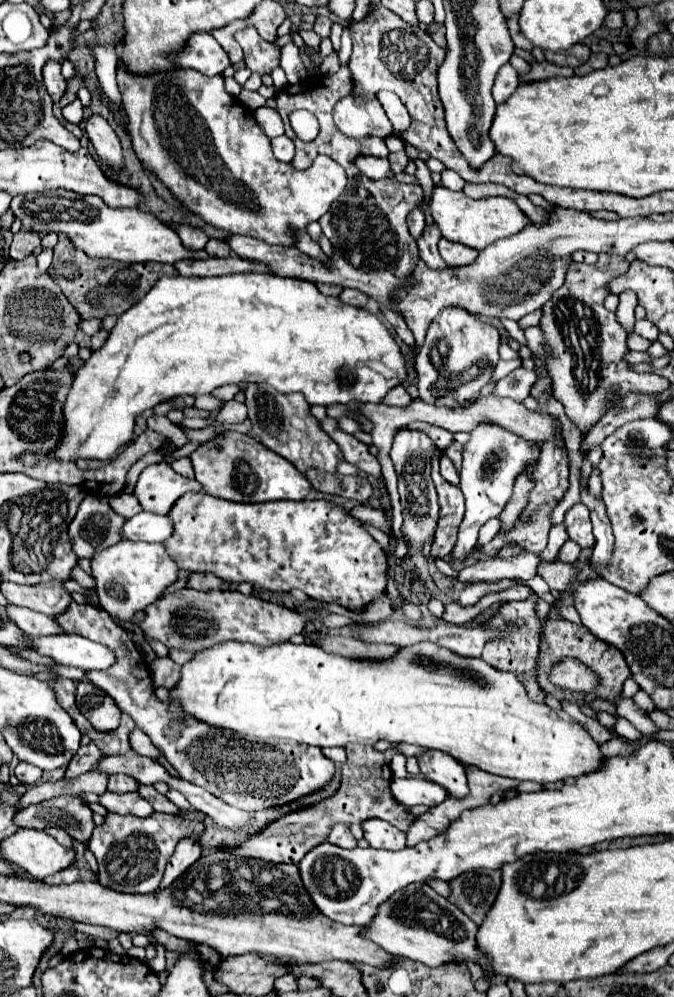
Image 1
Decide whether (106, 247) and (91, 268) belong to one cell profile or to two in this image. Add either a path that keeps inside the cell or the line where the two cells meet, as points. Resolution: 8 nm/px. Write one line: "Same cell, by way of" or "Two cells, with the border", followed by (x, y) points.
Two cells, with the border (58, 235), (66, 234), (78, 249), (88, 254), (88, 257), (116, 260), (125, 264), (175, 264)

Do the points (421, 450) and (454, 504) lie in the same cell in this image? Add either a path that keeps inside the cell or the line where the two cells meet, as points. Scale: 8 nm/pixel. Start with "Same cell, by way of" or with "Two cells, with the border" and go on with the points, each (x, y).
Two cells, with the border (433, 535), (435, 533), (437, 525), (439, 503), (436, 488), (431, 478), (431, 464), (433, 461), (433, 452), (435, 452), (437, 448)

